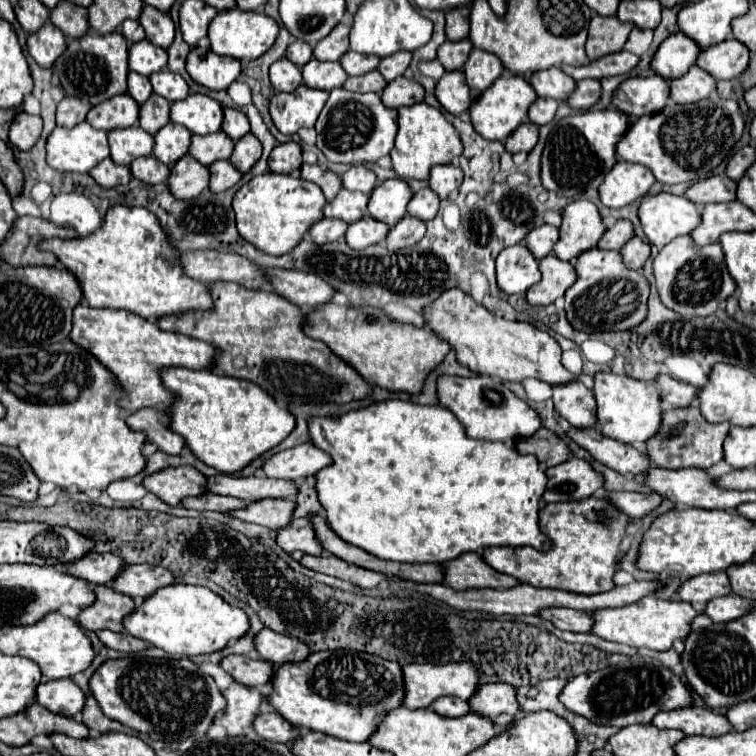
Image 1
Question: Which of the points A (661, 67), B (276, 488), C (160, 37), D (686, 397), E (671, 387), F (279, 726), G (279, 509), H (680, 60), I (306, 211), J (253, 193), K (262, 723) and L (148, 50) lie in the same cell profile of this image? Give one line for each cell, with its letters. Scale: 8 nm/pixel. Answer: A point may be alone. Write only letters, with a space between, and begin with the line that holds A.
A H
B
C
D E
F K
G
I J
L

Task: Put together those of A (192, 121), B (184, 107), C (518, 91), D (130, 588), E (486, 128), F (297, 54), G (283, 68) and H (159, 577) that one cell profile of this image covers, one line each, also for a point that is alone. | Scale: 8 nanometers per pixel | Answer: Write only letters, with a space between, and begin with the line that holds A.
A B
C E
D H
F
G

